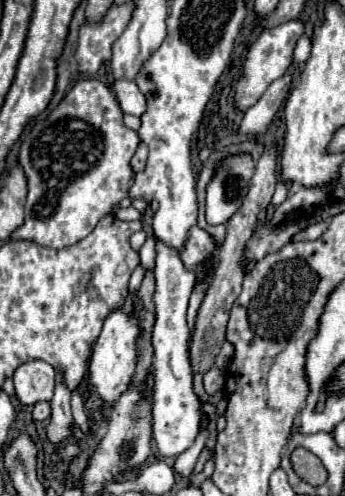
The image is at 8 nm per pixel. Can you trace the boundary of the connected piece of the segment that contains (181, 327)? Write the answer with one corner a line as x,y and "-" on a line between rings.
155,240
157,264
155,264
155,308
157,320
153,328
153,348
155,348
155,388
153,388
153,440
163,456
177,456
187,450
199,434
201,426
201,402
193,394
193,374
189,366
187,342
189,326
185,320
189,294
195,286
195,272
187,270
181,262
175,248
165,246
161,240

